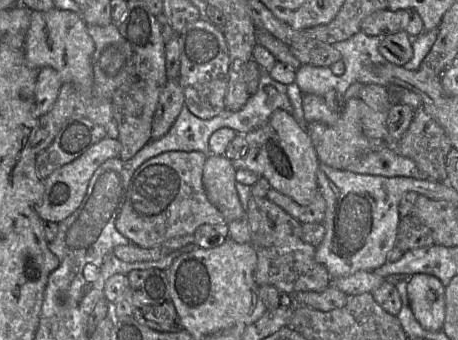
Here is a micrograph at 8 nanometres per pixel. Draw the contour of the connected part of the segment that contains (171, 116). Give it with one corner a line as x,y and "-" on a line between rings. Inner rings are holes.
168,79
163,87
152,123
152,140
157,140
168,133
183,106
184,93
179,79

